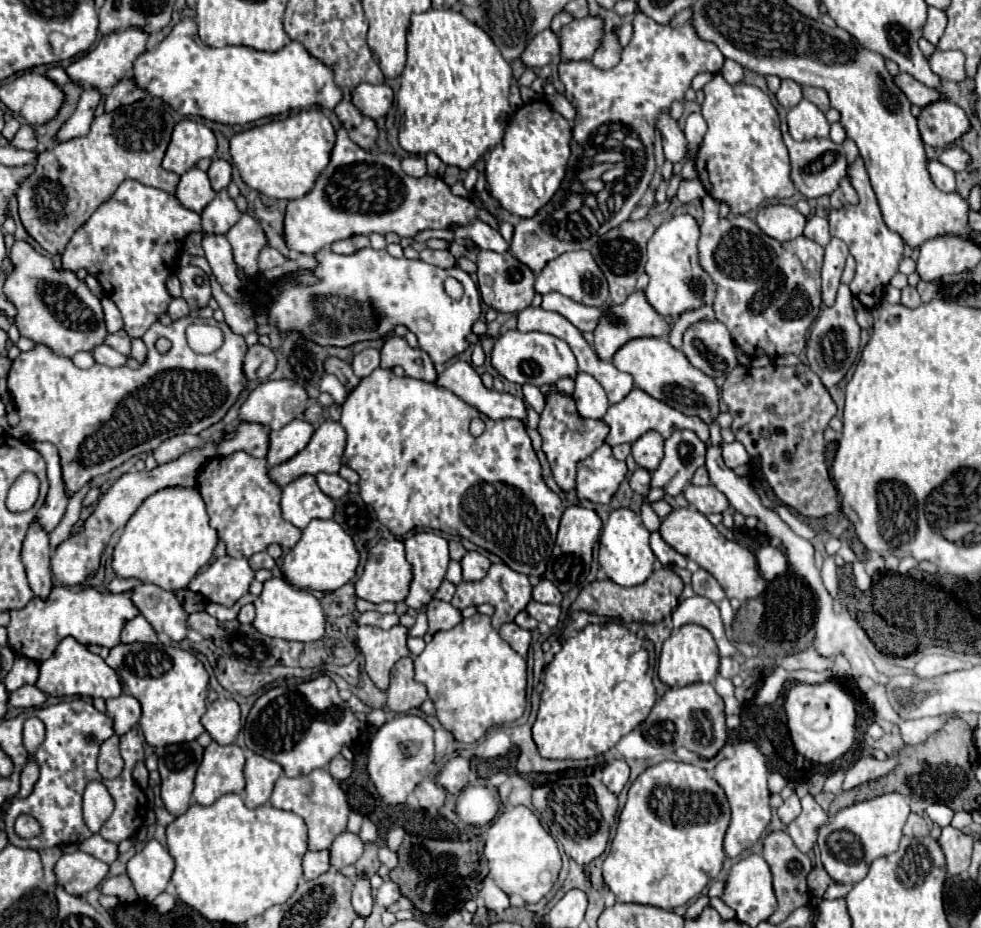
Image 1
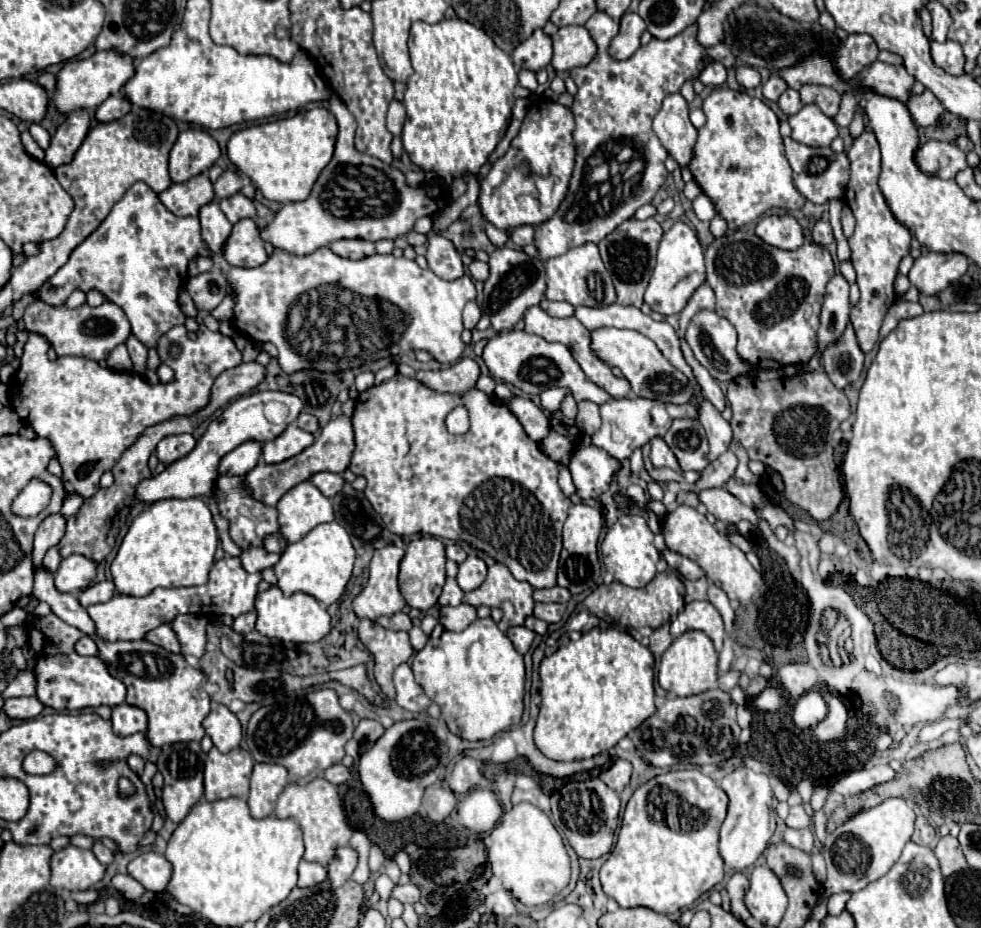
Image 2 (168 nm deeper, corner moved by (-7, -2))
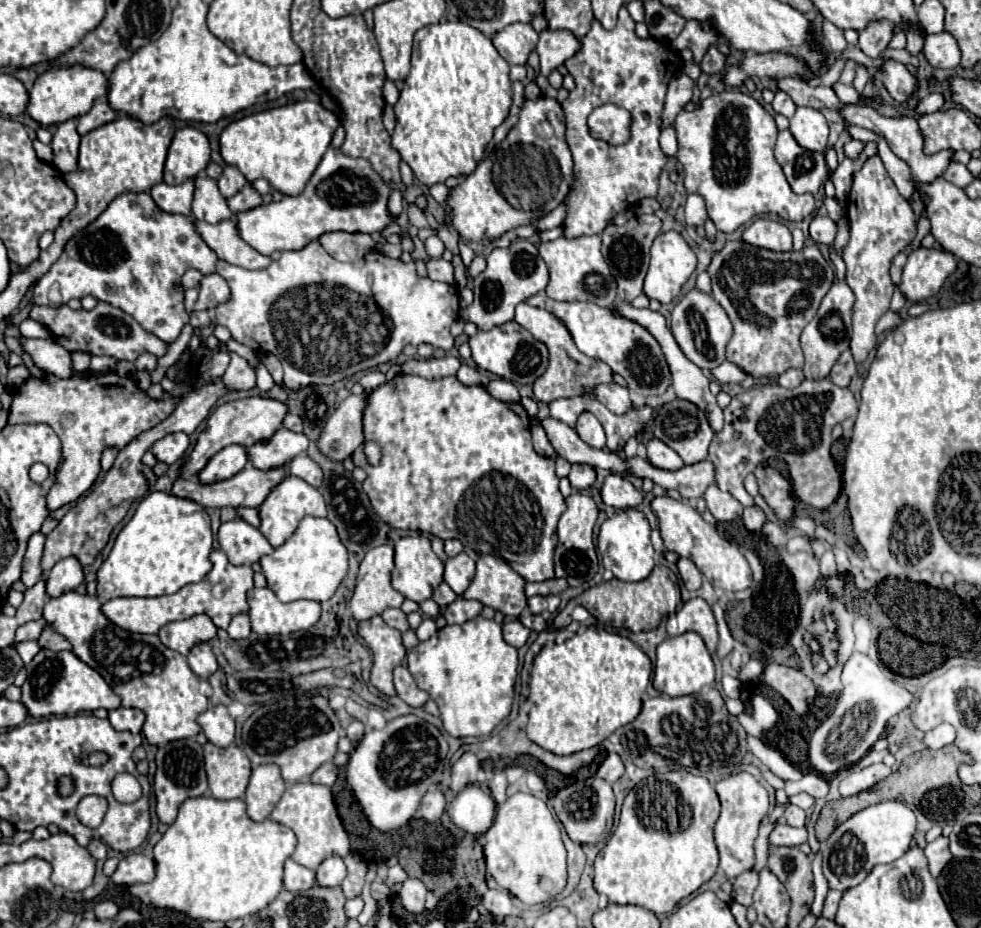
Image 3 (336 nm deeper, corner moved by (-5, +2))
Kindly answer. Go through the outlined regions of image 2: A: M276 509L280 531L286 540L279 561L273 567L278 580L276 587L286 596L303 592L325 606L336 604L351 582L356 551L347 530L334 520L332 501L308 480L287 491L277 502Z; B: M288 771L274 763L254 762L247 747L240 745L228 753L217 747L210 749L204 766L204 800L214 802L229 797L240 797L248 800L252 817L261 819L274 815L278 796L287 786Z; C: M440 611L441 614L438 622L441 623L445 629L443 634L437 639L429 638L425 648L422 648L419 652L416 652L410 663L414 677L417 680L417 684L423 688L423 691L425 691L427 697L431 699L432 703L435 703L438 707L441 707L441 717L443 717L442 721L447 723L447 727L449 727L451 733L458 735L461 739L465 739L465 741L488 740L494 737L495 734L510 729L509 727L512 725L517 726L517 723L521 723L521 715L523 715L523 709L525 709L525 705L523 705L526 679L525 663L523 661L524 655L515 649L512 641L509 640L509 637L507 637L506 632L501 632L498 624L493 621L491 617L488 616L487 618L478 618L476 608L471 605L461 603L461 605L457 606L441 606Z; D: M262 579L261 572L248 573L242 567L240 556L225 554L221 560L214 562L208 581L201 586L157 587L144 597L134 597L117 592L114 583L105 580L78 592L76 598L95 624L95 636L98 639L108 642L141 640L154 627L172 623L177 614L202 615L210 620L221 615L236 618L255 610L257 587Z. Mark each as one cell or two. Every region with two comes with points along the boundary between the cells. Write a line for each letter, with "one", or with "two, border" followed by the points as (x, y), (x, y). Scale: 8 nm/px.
A: two, border (334, 520), (321, 522), (295, 542), (286, 544)
B: two, border (254, 762), (249, 777), (248, 799)
C: two, border (478, 618), (475, 618), (463, 630), (445, 630)
D: two, border (118, 592), (104, 602), (88, 604), (85, 607)

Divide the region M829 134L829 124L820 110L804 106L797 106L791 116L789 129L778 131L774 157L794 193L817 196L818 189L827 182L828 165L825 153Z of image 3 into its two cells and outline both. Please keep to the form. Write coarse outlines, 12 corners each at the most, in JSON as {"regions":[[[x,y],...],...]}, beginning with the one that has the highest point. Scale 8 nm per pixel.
{"regions":[[[797,106],[789,131],[803,149],[826,153],[820,110]],[[778,131],[774,157],[794,193],[828,180],[826,155]]]}

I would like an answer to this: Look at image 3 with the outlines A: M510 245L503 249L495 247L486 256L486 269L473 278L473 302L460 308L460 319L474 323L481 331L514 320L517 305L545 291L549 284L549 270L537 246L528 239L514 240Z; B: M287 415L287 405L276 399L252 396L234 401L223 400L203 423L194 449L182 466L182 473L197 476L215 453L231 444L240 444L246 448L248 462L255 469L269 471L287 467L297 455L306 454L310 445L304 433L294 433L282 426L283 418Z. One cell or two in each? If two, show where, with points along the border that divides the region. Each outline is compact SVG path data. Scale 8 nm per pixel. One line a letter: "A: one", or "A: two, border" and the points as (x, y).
A: one
B: two, border (281, 425), (266, 440), (255, 442), (246, 448)

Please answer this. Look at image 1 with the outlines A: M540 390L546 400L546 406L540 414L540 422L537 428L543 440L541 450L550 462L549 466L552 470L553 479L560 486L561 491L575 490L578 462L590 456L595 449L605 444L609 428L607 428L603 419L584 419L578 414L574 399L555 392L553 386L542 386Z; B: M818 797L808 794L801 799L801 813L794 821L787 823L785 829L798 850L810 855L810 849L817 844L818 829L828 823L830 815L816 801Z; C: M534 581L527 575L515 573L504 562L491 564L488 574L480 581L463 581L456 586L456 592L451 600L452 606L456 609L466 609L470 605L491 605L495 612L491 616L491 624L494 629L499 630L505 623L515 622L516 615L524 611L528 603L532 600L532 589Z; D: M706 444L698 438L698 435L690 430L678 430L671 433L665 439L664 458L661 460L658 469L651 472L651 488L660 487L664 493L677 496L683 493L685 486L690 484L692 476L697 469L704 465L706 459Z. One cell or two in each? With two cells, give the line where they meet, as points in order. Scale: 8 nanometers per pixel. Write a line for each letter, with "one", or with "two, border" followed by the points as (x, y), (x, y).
A: one
B: one
C: one
D: one

